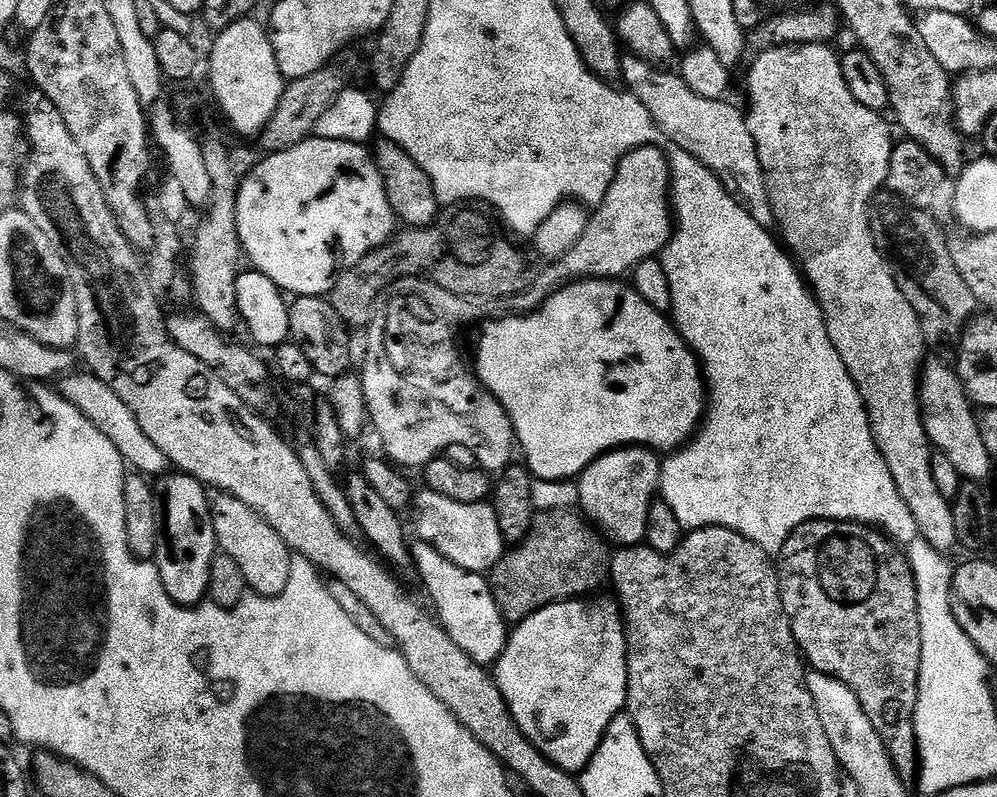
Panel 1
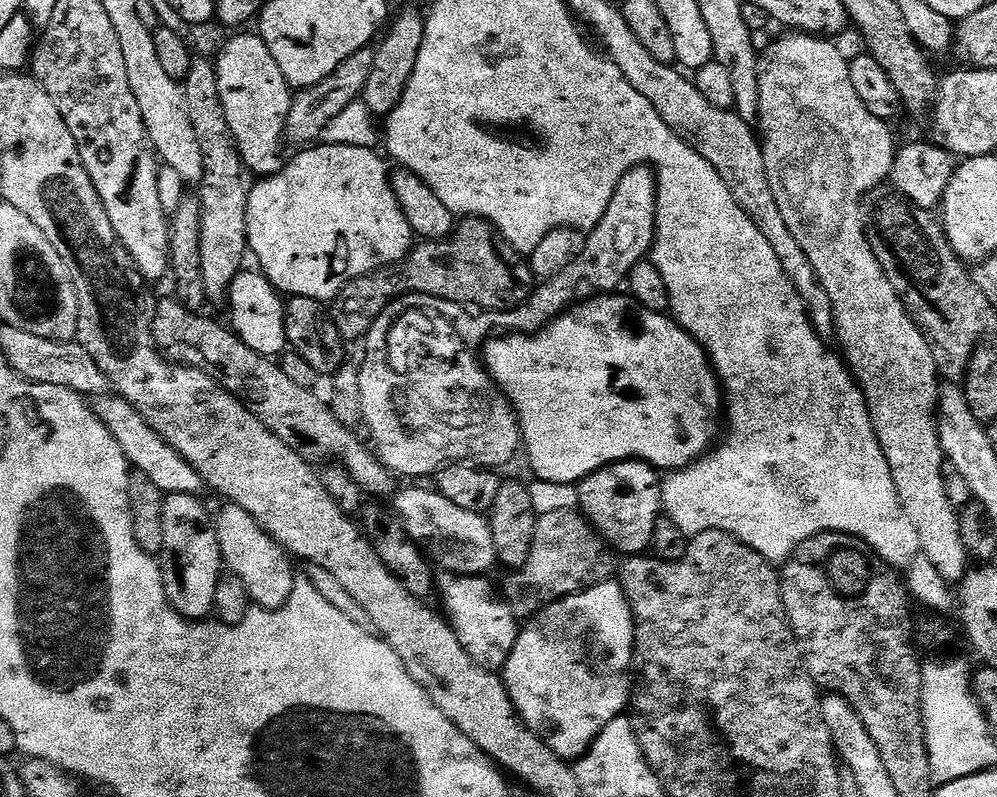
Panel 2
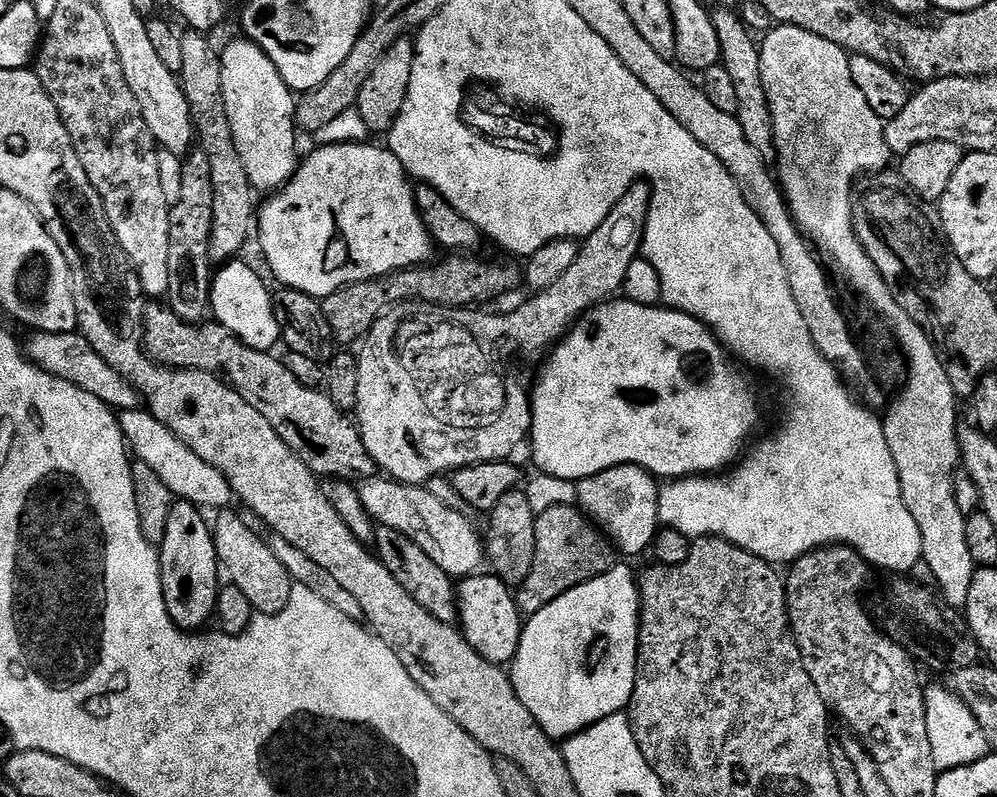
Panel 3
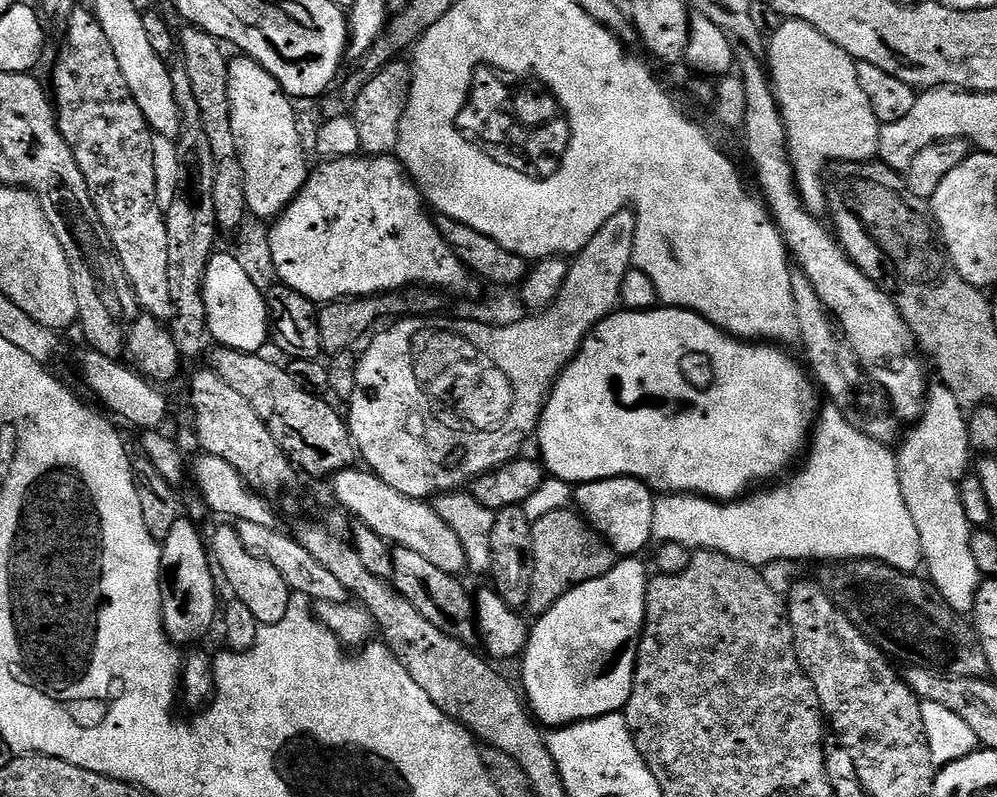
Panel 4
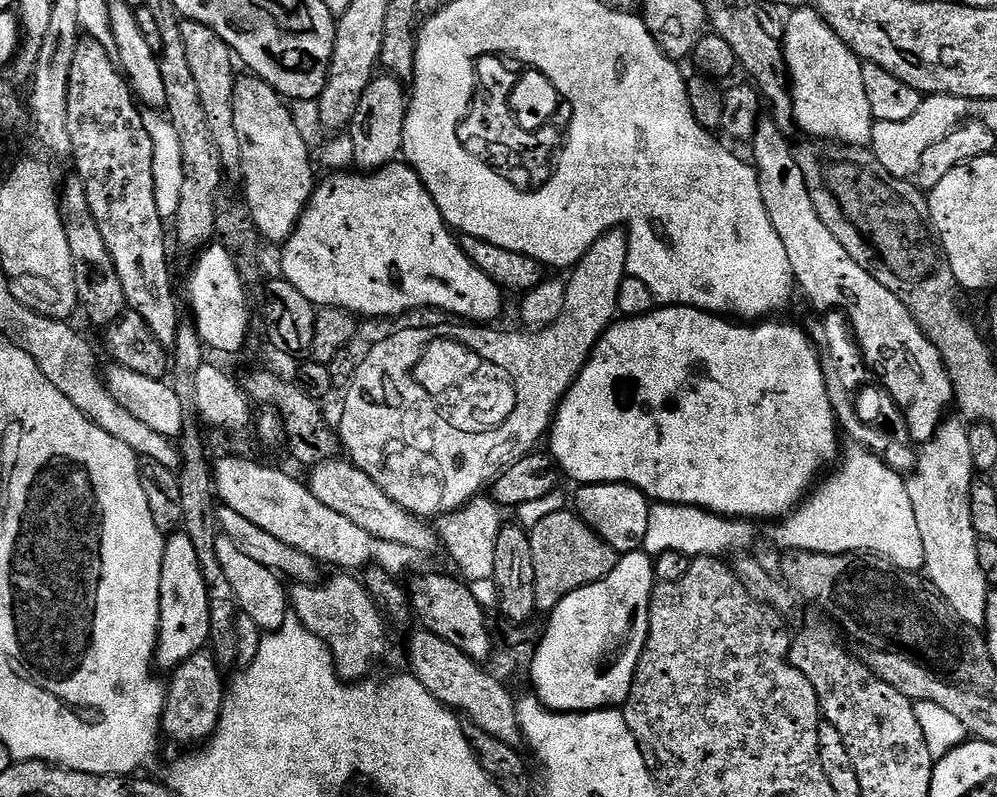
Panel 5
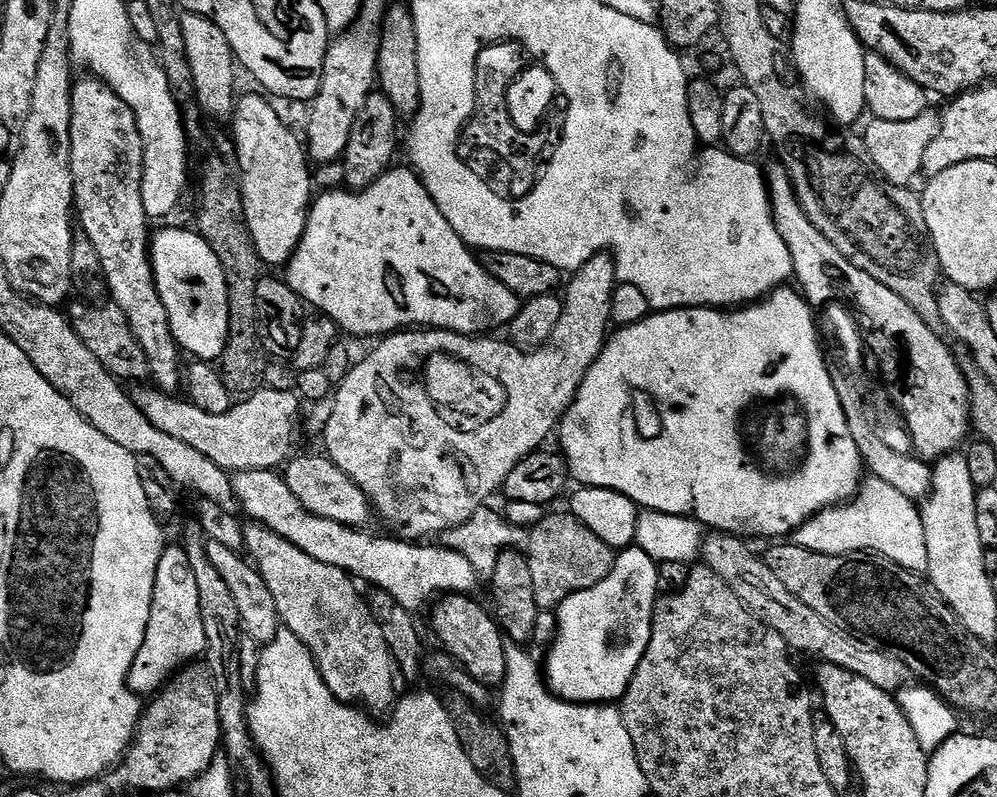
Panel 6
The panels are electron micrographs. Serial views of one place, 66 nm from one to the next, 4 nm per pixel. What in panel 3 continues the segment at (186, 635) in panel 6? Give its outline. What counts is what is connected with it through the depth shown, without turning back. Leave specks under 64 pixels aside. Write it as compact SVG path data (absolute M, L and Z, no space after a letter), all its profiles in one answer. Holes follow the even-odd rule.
M173 503L166 524L165 540L158 547L166 610L173 622L185 630L203 629L203 624L213 619L216 597L222 587L222 569L216 558L209 521L204 521L204 516L205 513L195 504Z

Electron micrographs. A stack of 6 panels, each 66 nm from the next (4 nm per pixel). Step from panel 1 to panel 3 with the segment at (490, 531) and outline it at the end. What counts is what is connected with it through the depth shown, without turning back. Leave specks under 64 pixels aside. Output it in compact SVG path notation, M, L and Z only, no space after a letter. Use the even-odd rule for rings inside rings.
M391 478L365 479L358 491L362 506L366 506L377 525L406 534L406 538L422 546L422 550L430 554L430 558L434 558L434 562L438 562L448 576L463 578L481 571L480 564L482 568L486 560L486 544L465 513L438 502L422 486L401 484Z

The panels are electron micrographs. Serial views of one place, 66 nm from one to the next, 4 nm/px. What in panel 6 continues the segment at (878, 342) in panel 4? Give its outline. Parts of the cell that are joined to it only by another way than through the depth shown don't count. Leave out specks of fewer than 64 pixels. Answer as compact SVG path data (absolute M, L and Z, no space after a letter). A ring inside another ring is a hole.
M772 162L763 173L774 226L778 226L778 234L782 234L786 250L790 250L794 280L804 299L816 310L833 302L851 306L859 319L868 323L869 330L888 343L889 358L896 360L901 356L904 359L898 364L898 371L904 375L904 380L908 380L908 392L900 392L900 404L904 404L900 412L908 412L902 424L912 435L915 455L935 462L940 459L940 448L948 448L948 444L956 448L956 440L967 441L972 406L970 380L967 375L964 377L947 342L936 336L937 329L918 318L918 314L914 314L914 310L910 310L910 306L902 302L890 286L882 286L878 278L870 278L866 270L858 270L858 266L854 266L854 262L850 262L846 254L841 254L838 246L834 246L834 242L830 242L830 238L826 238L810 218L806 218L806 210L802 210L794 182L784 164ZM932 436L944 436L944 440L932 440Z

